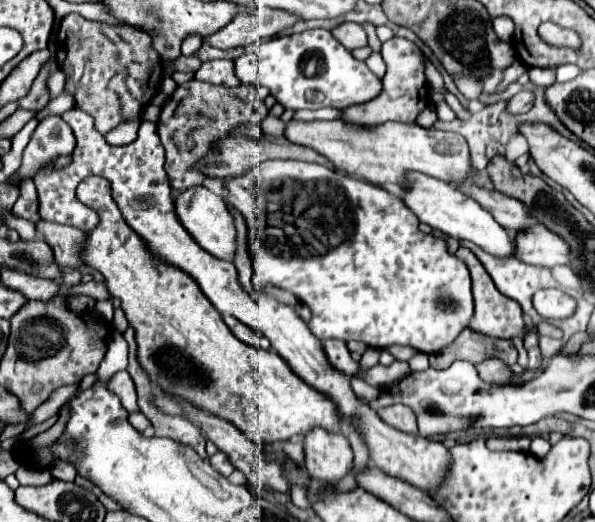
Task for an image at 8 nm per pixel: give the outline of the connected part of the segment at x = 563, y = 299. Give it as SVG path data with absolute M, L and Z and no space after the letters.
M558 288L538 290L532 298L532 304L544 320L566 320L576 312L576 300Z

